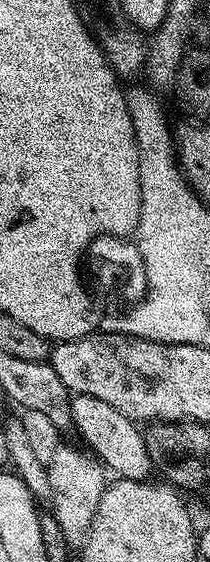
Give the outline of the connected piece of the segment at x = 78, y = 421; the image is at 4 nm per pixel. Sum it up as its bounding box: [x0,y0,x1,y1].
[69,394,153,479]

